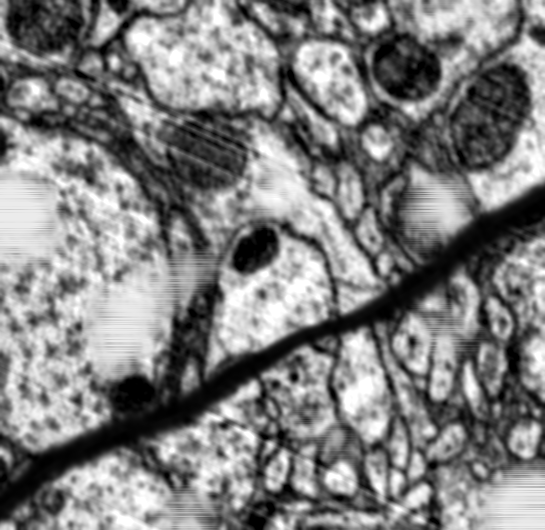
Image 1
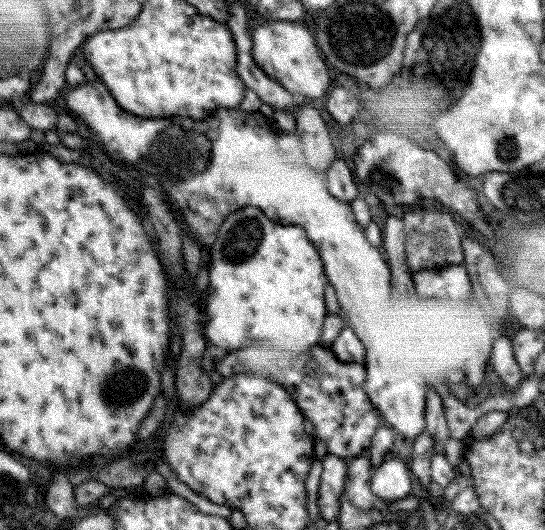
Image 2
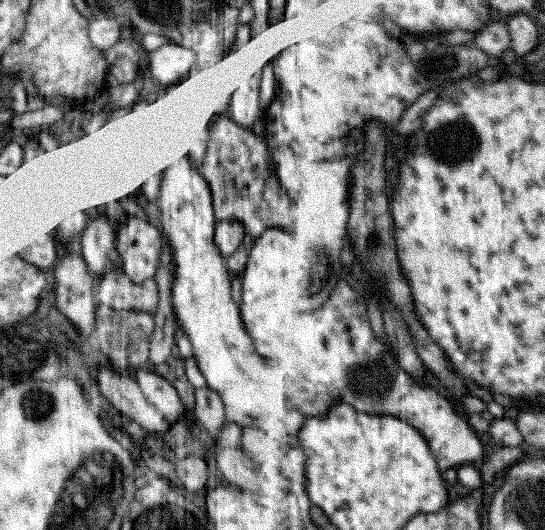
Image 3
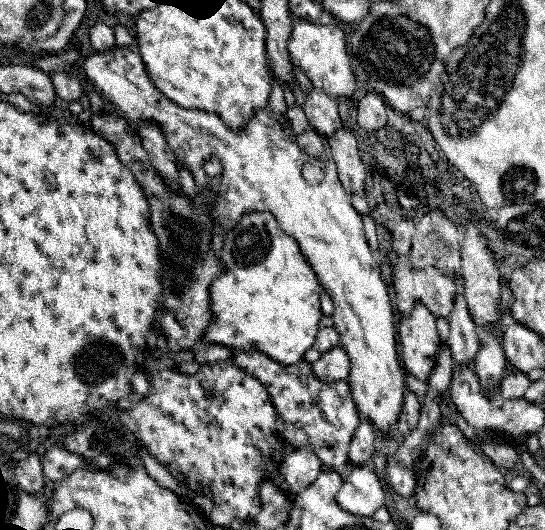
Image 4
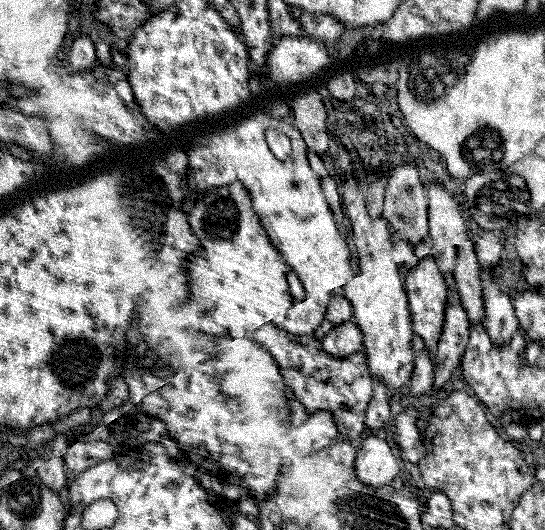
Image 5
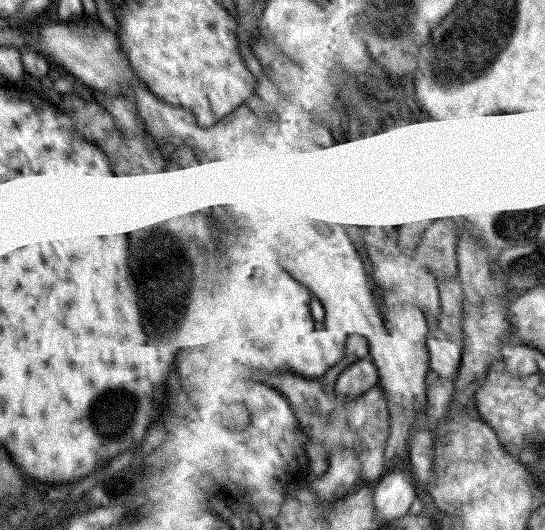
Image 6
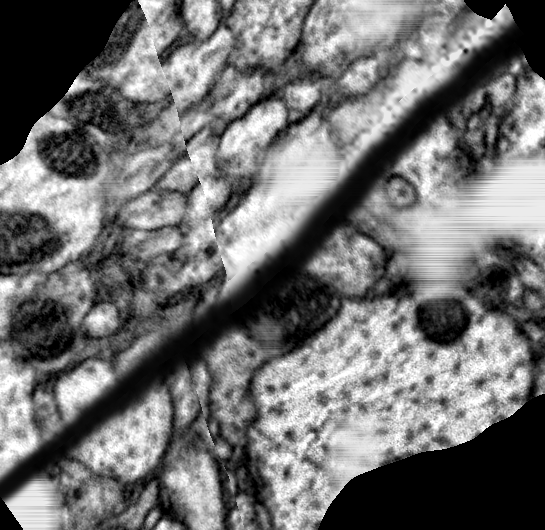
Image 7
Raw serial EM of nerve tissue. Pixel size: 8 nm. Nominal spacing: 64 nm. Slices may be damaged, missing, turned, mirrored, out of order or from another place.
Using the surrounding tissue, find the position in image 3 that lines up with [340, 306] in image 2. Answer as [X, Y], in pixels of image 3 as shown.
[229, 281]

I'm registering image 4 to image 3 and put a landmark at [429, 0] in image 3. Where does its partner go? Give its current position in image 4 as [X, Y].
[120, 503]

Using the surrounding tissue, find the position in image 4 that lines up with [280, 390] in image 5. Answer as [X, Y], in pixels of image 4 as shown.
[271, 419]

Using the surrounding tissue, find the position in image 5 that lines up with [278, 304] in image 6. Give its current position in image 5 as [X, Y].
[255, 272]

